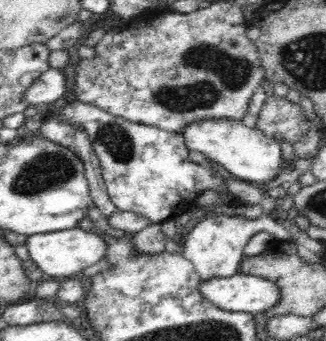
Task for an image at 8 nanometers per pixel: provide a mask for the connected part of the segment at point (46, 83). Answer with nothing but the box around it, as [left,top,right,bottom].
[25,69,67,104]

